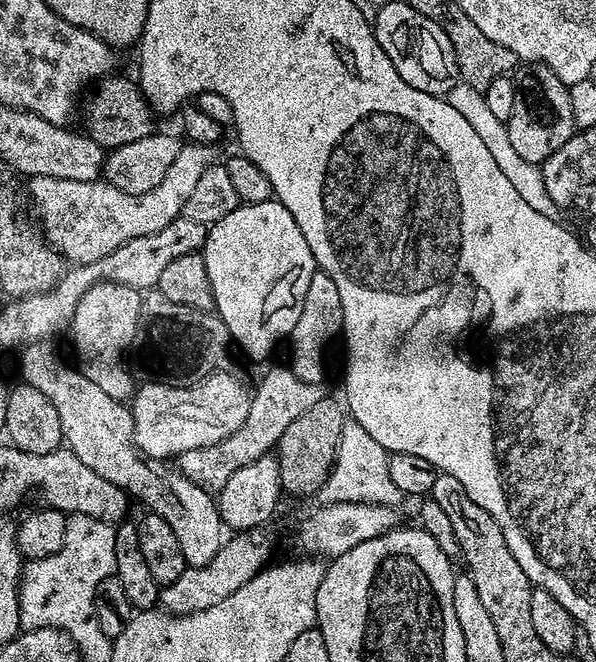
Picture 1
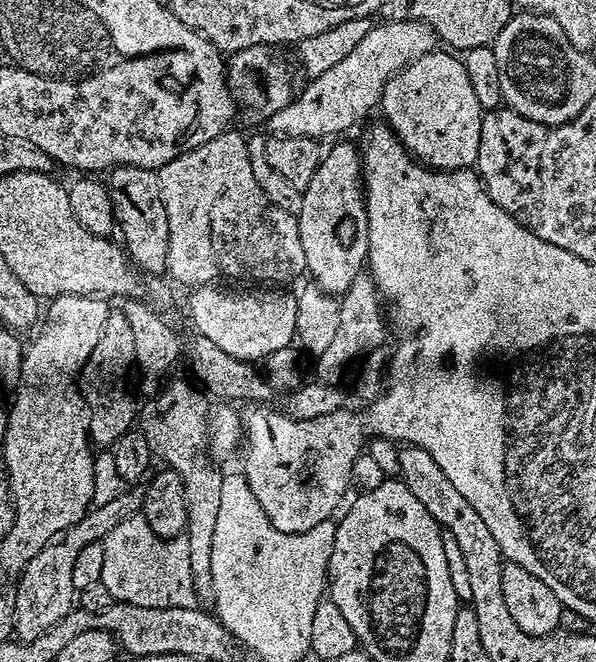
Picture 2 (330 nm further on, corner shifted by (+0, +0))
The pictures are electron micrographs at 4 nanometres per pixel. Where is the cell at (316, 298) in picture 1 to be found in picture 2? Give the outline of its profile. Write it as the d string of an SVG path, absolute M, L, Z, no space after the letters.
M336 144L321 155L318 170L314 170L314 178L310 178L310 186L302 192L302 210L296 215L296 221L311 283L334 297L343 296L350 282L365 271L368 259L362 152L357 145L355 148L352 144Z

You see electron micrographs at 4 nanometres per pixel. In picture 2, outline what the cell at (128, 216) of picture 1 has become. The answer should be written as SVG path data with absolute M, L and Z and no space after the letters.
M401 18L383 23L377 23L370 34L338 62L338 66L326 70L326 74L311 77L308 85L305 88L303 85L287 106L266 121L267 131L277 136L336 136L354 127L372 107L375 109L379 105L384 87L392 76L401 72L411 60L417 60L437 47L436 35L418 20Z

